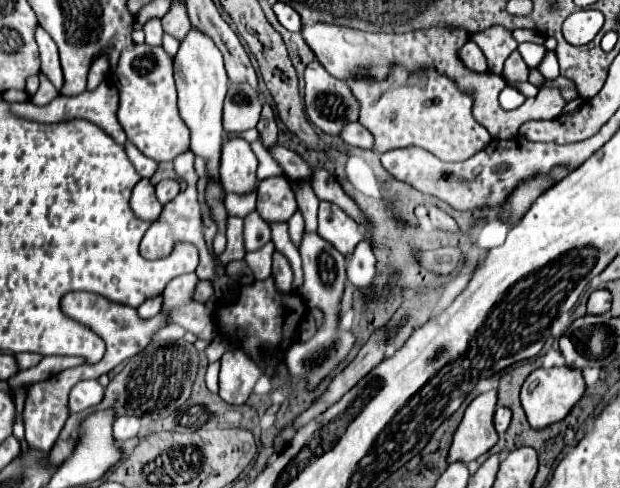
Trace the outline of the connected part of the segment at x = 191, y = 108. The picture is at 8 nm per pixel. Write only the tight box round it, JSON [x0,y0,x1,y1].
[174,31,228,255]

